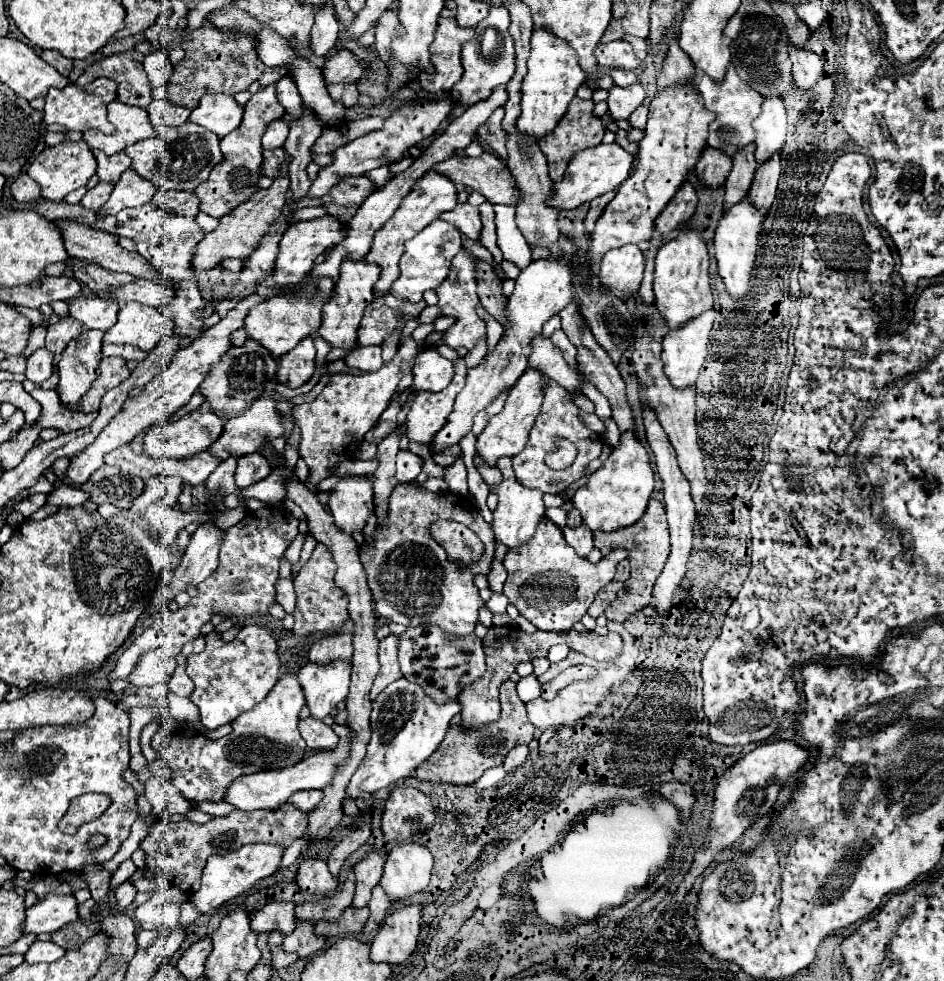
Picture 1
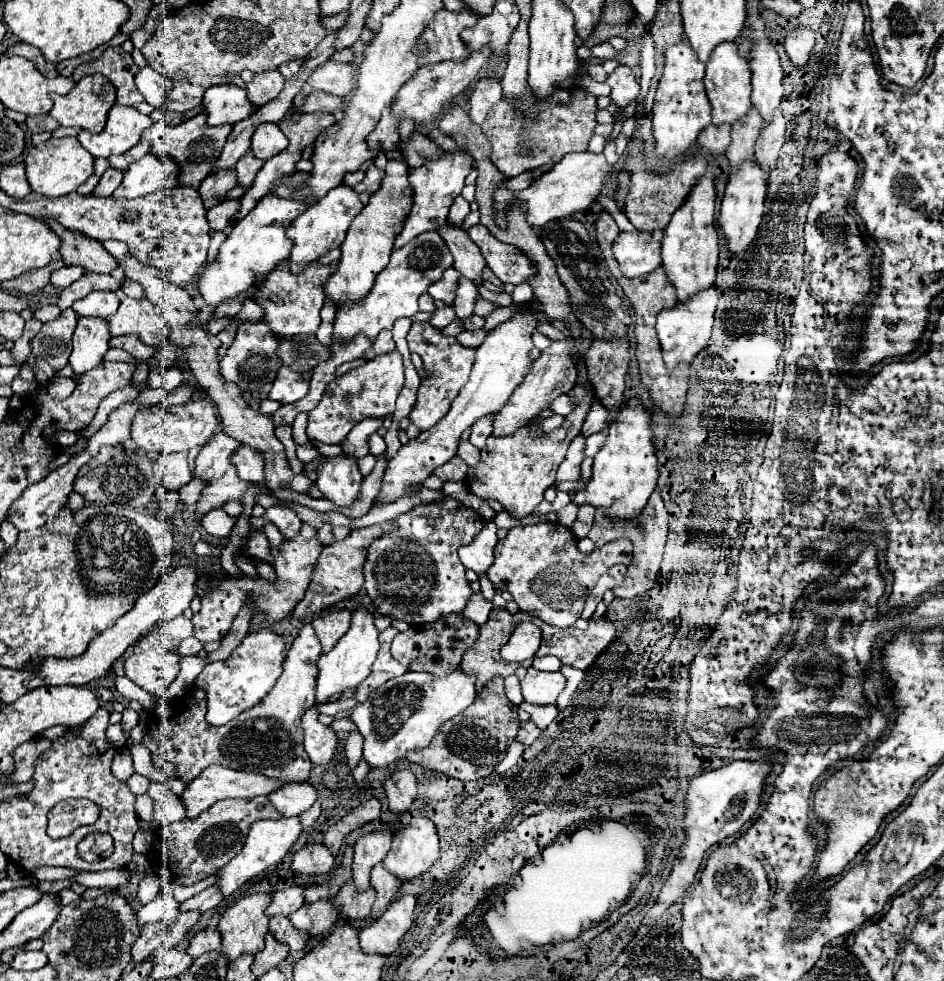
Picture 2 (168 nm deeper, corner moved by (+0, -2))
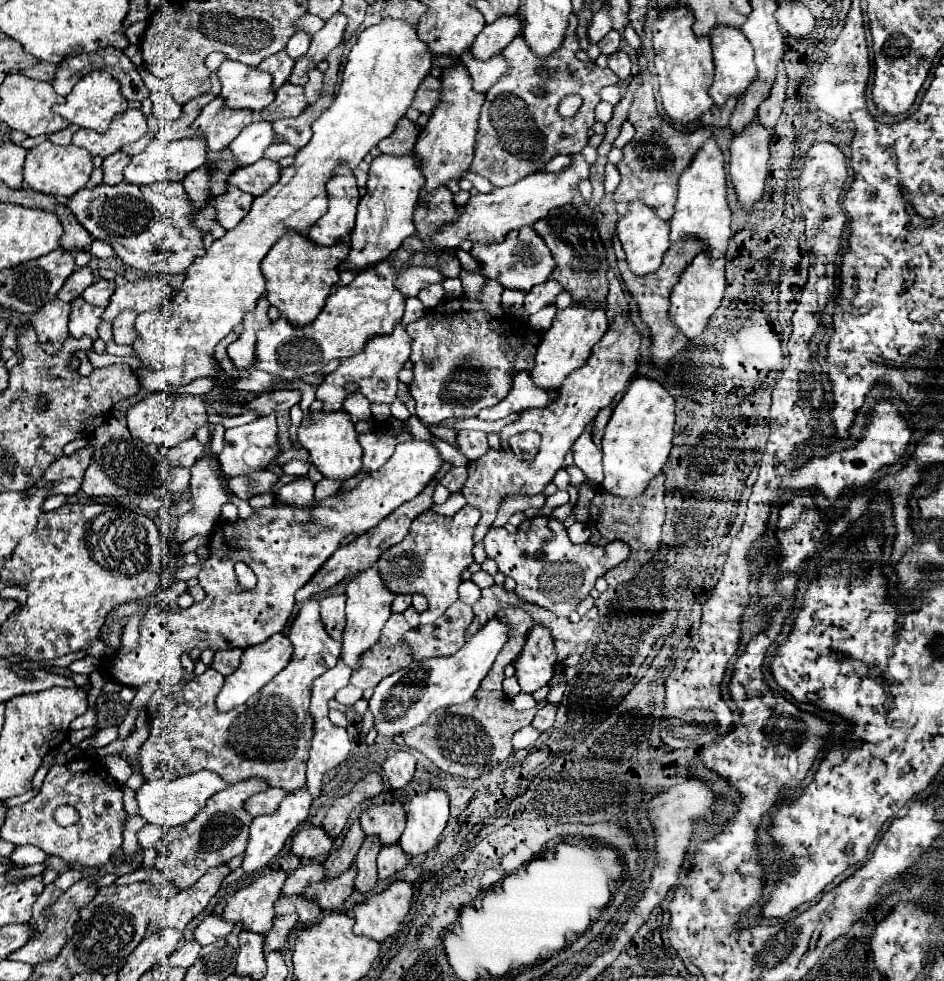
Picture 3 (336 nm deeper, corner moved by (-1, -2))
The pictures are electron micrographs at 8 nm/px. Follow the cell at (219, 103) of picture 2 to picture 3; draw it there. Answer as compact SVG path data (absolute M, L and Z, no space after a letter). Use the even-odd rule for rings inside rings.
M225 60L217 68L217 76L221 80L221 96L229 108L263 110L275 100L273 76L255 66Z

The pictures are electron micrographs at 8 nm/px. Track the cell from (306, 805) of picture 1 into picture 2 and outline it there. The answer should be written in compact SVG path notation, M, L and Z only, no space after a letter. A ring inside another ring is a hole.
M302 782L302 784L284 784L280 790L272 792L268 798L280 814L300 816L318 800L318 794L312 784Z

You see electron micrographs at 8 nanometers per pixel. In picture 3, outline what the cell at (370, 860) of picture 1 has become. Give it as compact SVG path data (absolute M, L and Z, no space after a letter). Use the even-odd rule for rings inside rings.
M401 802L371 804L361 812L359 820L365 834L379 834L381 844L389 846L399 840L405 828L405 808Z

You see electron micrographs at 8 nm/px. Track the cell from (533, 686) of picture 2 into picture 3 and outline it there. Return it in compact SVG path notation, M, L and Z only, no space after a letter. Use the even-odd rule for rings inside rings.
M535 624L525 642L525 648L513 662L521 692L533 694L541 686L545 686L553 676L555 658L557 652L551 630L543 624Z

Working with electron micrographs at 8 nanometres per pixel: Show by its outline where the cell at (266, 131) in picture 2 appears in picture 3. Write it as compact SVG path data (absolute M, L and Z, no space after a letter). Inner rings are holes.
M259 120L245 126L239 132L239 136L229 144L229 150L233 152L235 162L239 162L239 166L249 166L263 158L263 152L271 144L271 140L273 140L273 126L269 122Z

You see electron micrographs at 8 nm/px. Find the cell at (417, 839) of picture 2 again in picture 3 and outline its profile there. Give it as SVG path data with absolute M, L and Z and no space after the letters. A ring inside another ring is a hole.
M429 790L413 796L407 804L407 826L399 838L399 846L407 854L429 852L447 826L447 818L449 796L445 790Z

